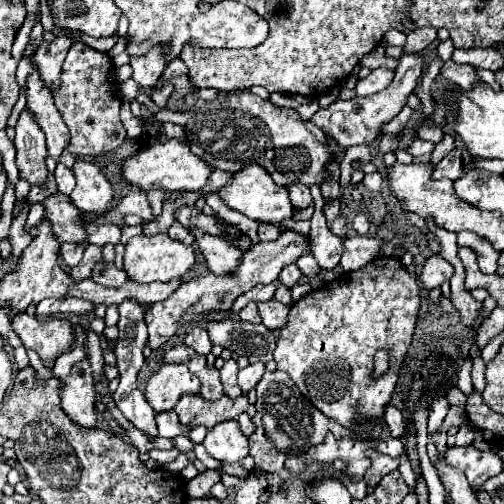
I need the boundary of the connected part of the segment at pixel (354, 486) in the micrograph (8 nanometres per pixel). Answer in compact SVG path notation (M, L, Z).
M344 478L342 482L346 484L348 492L350 492L354 498L364 498L364 496L366 496L366 484L364 484L364 480L358 480L358 482L350 482L348 478Z

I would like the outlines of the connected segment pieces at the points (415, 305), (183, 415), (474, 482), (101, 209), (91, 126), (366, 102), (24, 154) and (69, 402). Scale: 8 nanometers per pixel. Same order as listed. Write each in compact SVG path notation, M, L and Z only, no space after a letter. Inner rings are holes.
M396 256L374 258L362 270L356 270L352 274L342 274L342 278L336 278L320 286L320 290L312 290L296 304L292 304L288 314L288 324L280 330L280 338L274 350L274 360L278 368L296 382L300 392L322 414L334 418L344 428L352 430L352 426L356 426L354 414L362 414L366 418L376 418L376 420L382 418L382 412L390 402L390 396L398 382L400 366L412 342L418 310L420 310L420 286L416 274L410 274ZM378 348L386 348L390 352L390 368L378 380L372 380L374 352Z
M184 394L174 410L180 422L192 428L198 424L212 428L220 422L236 420L242 412L248 412L250 416L256 414L256 406L248 402L248 396L238 396L238 398L222 396L218 400L206 400L200 398L200 394Z
M472 446L448 448L444 454L444 462L448 462L448 466L464 472L472 490L480 490L480 486L490 476L496 476L502 472L502 460L494 452L490 452L490 450L480 452L480 450L474 450Z
M76 160L72 168L76 176L76 188L70 198L82 212L106 214L114 206L114 188L104 174L86 160Z
M84 42L72 44L62 66L62 86L54 94L54 104L60 110L68 130L68 152L74 156L96 156L110 152L122 144L126 130L120 122L120 86L108 54L102 54Z
M412 52L412 54L402 54L398 58L398 66L394 70L394 78L390 82L388 88L384 88L378 94L372 96L356 96L352 100L336 100L326 108L320 108L314 116L312 116L312 124L316 124L320 130L326 130L326 134L330 134L340 146L350 148L354 144L370 144L378 134L380 134L380 126L388 120L392 120L402 106L406 104L408 94L416 88L418 78L422 74L422 52Z
M24 108L20 112L20 118L16 122L16 164L20 168L20 176L26 178L30 184L44 182L48 176L44 158L48 156L46 152L46 142L44 142L44 132L40 126L36 126L36 118L32 118L32 112Z
M80 360L70 376L64 382L62 390L62 410L82 428L96 428L96 406L94 406L94 386L92 370L88 360Z

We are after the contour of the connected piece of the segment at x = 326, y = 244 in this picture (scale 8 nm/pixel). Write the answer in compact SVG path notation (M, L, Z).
M312 186L312 196L314 196L314 216L310 218L310 236L312 240L312 254L318 260L318 264L326 270L332 270L340 264L340 258L344 254L344 238L336 236L328 224L324 222L324 198L320 194L318 186Z

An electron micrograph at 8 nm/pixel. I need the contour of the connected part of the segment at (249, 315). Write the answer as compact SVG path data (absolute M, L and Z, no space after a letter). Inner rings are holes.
M248 302L248 304L246 304L246 308L242 308L238 314L240 314L240 318L242 318L242 320L254 322L254 324L256 324L256 322L260 322L260 316L258 316L258 310L256 310L256 302Z

